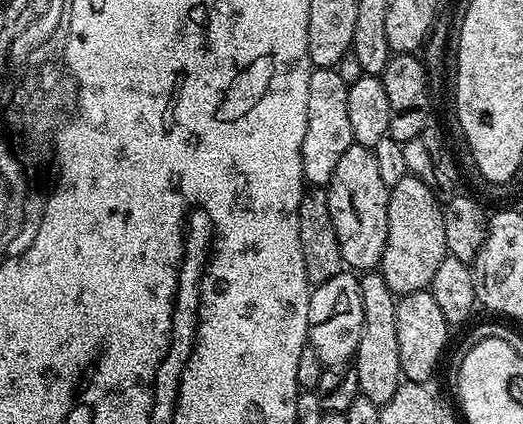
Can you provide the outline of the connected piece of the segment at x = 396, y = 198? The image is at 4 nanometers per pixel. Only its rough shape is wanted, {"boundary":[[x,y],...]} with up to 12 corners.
{"boundary":[[402,174],[388,198],[380,275],[429,289],[448,253],[443,205]]}

